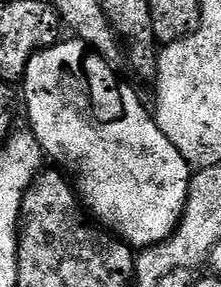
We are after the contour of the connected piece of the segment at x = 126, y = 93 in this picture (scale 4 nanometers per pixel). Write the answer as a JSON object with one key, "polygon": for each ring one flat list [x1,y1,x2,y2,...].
{"polygon":[[68,38,52,44,49,48,42,48,40,52,34,54,29,63,28,70,25,71,23,87,25,87,25,104,29,107,28,127,36,134,37,141,41,144,41,151,48,159,50,156,51,159,58,160,62,164,58,164,62,169,68,170,70,173,73,171,77,175,75,188,79,193,82,205,87,209,88,215,98,225,101,225,115,236,122,238,137,250,145,250,168,240,180,224,181,215,185,213,185,204,189,201,191,165,189,161,183,158,183,154,179,149,169,141,167,134,163,134,163,130,151,115,150,109,148,112,145,109,144,102,137,97,136,90,129,84,117,85,116,70,99,53,92,52,81,40,68,40]]}

